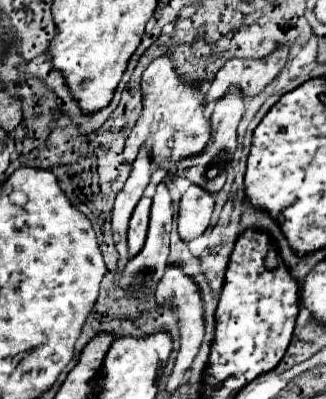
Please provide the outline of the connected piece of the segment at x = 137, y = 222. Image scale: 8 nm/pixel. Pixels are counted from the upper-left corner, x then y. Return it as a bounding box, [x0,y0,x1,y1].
[129,197,151,257]

